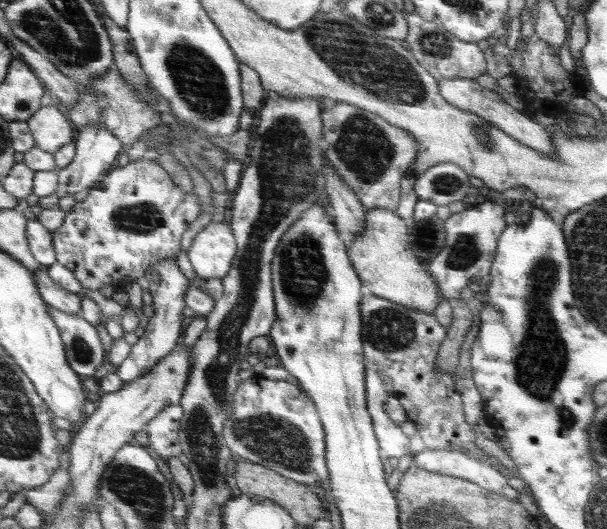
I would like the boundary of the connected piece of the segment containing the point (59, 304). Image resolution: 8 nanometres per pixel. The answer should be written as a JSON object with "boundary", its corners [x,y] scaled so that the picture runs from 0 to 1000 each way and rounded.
{"boundary":[[[76,503],[54,514],[54,518],[59,526],[59,543],[64,544],[64,554],[69,558],[72,571],[96,586],[112,588],[115,594],[133,594],[132,560],[92,541],[79,526]]]}

